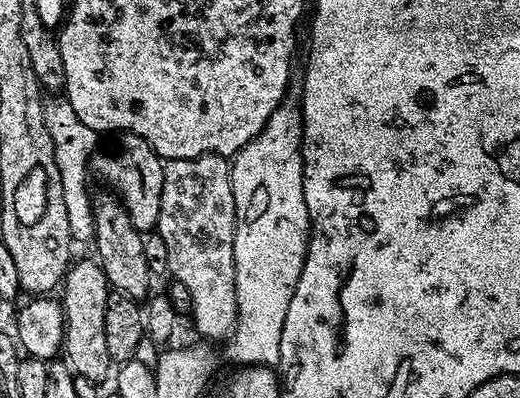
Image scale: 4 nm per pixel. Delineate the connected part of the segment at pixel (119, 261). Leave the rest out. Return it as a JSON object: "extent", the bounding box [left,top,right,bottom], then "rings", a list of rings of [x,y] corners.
{"extent":[92,193,152,300],"rings":[[[105,193],[99,198],[97,195],[94,202],[94,238],[92,244],[93,247],[98,248],[97,261],[100,263],[109,285],[115,291],[135,300],[145,299],[151,289],[149,286],[152,275],[145,262],[143,231],[138,230],[130,223],[130,217],[122,206],[122,201],[113,193]]]}

